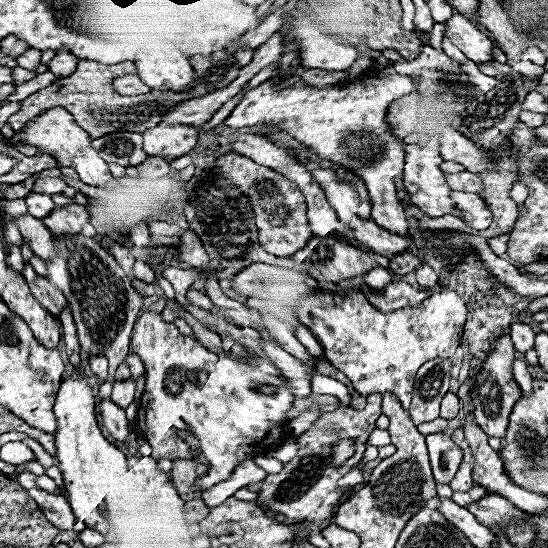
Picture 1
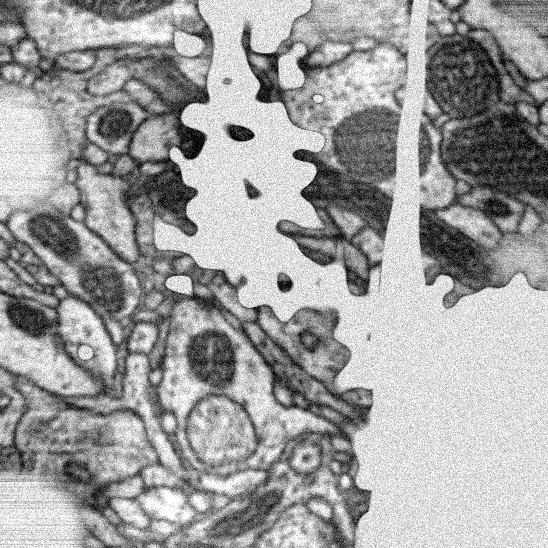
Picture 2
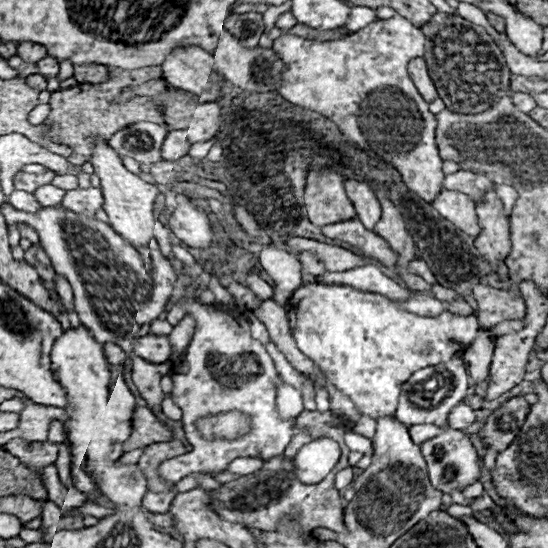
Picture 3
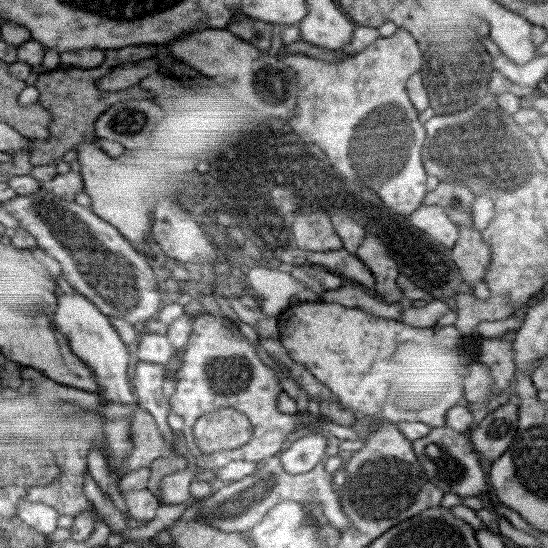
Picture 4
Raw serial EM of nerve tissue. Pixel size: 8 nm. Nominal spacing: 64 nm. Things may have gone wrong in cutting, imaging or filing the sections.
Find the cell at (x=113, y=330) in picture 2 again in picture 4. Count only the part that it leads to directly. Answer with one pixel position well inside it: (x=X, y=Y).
(x=127, y=331)

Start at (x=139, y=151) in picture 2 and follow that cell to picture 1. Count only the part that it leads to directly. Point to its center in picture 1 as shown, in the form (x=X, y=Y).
(x=171, y=142)

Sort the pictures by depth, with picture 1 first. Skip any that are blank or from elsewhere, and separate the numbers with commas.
1, 3, 4, 2

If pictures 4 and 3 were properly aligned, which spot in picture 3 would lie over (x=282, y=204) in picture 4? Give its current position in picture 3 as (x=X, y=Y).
(x=293, y=178)

